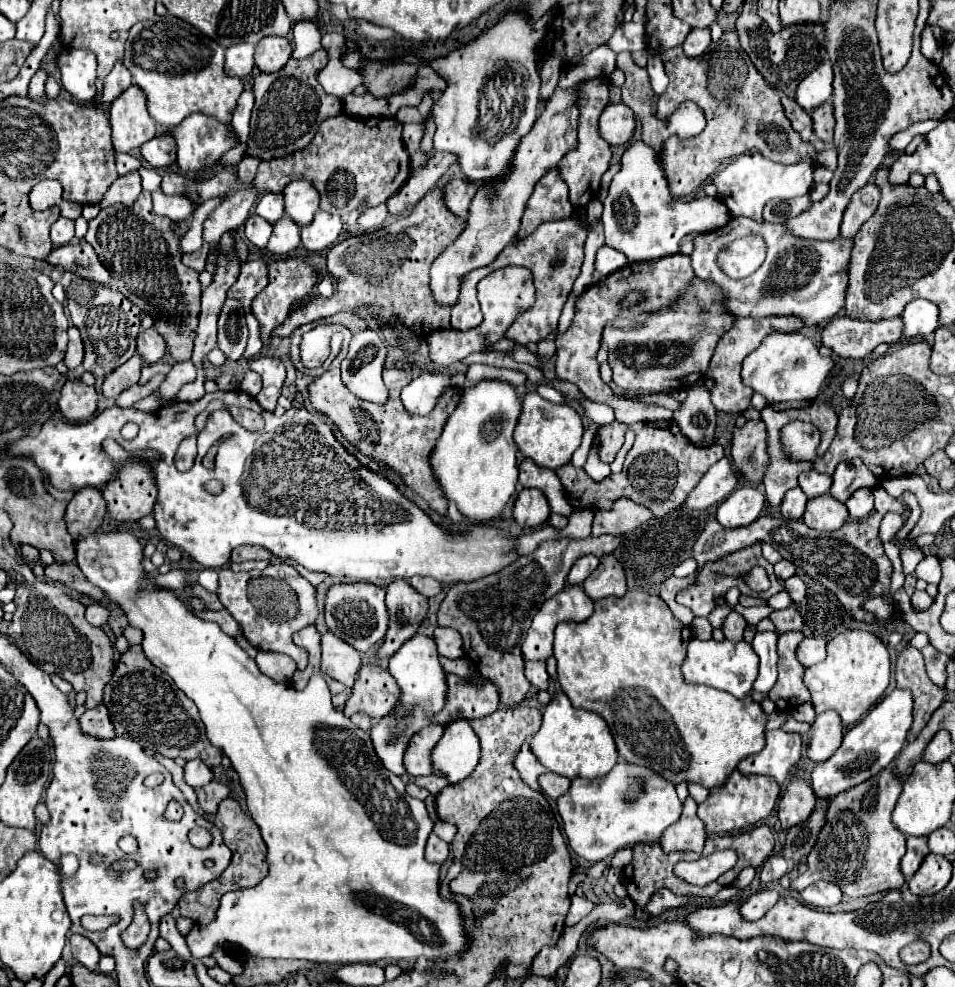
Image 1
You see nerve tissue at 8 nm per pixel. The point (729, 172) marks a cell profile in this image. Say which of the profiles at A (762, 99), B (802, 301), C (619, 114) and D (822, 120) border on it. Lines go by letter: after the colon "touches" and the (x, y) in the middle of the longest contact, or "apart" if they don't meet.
A: touches (774, 160)
B: touches (754, 220)
C: apart
D: apart

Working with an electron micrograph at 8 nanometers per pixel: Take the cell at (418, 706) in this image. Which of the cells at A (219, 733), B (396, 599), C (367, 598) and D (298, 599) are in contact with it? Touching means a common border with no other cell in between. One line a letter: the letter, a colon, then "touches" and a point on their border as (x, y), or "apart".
A: touches (379, 757)
B: touches (401, 645)
C: apart
D: apart

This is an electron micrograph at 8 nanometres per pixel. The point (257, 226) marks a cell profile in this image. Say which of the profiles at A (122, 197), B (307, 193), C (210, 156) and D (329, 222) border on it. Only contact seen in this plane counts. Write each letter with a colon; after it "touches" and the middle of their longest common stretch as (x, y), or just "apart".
A: apart
B: apart
C: apart
D: apart

